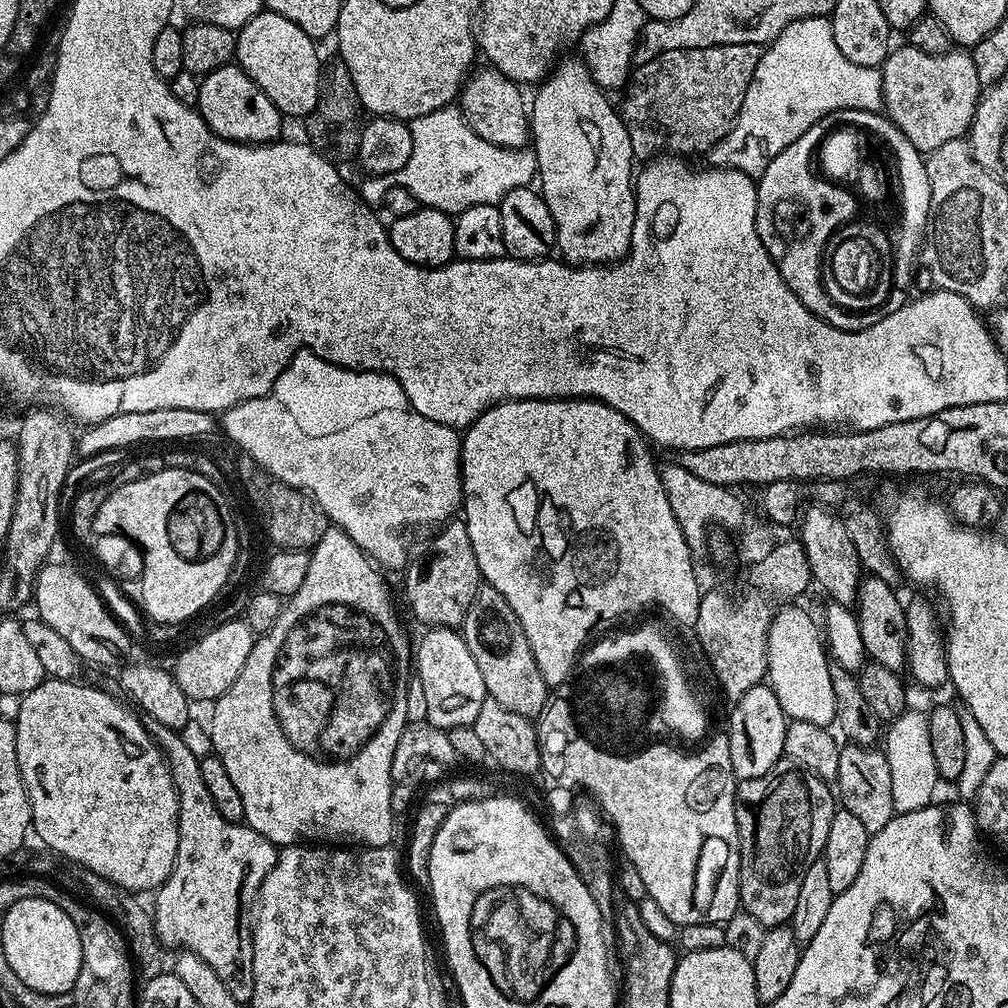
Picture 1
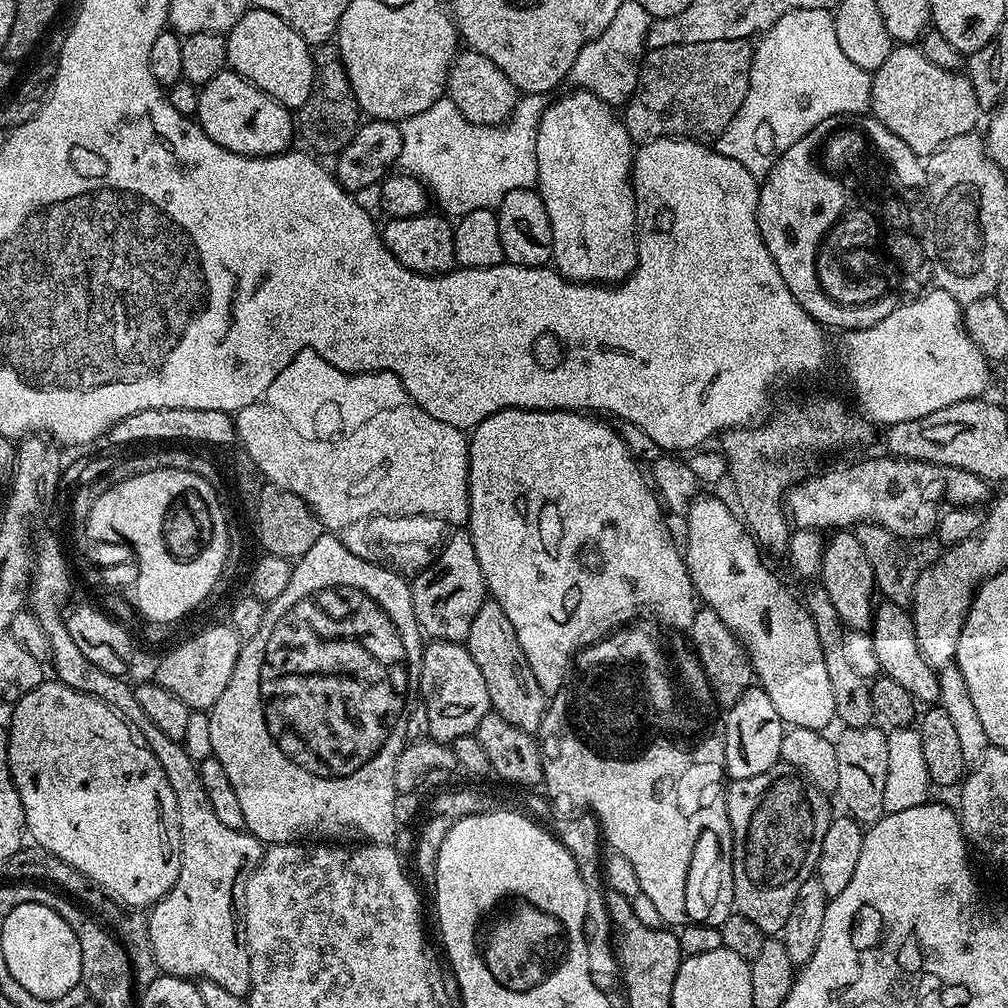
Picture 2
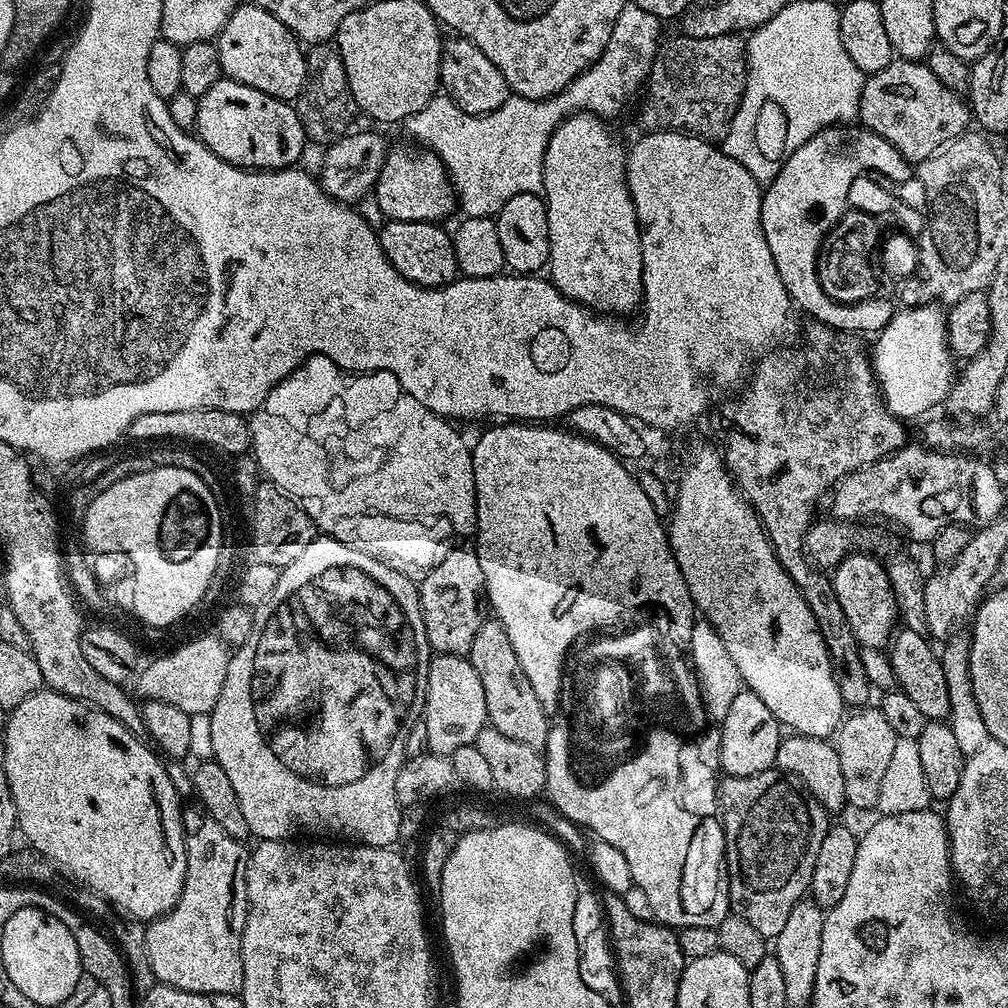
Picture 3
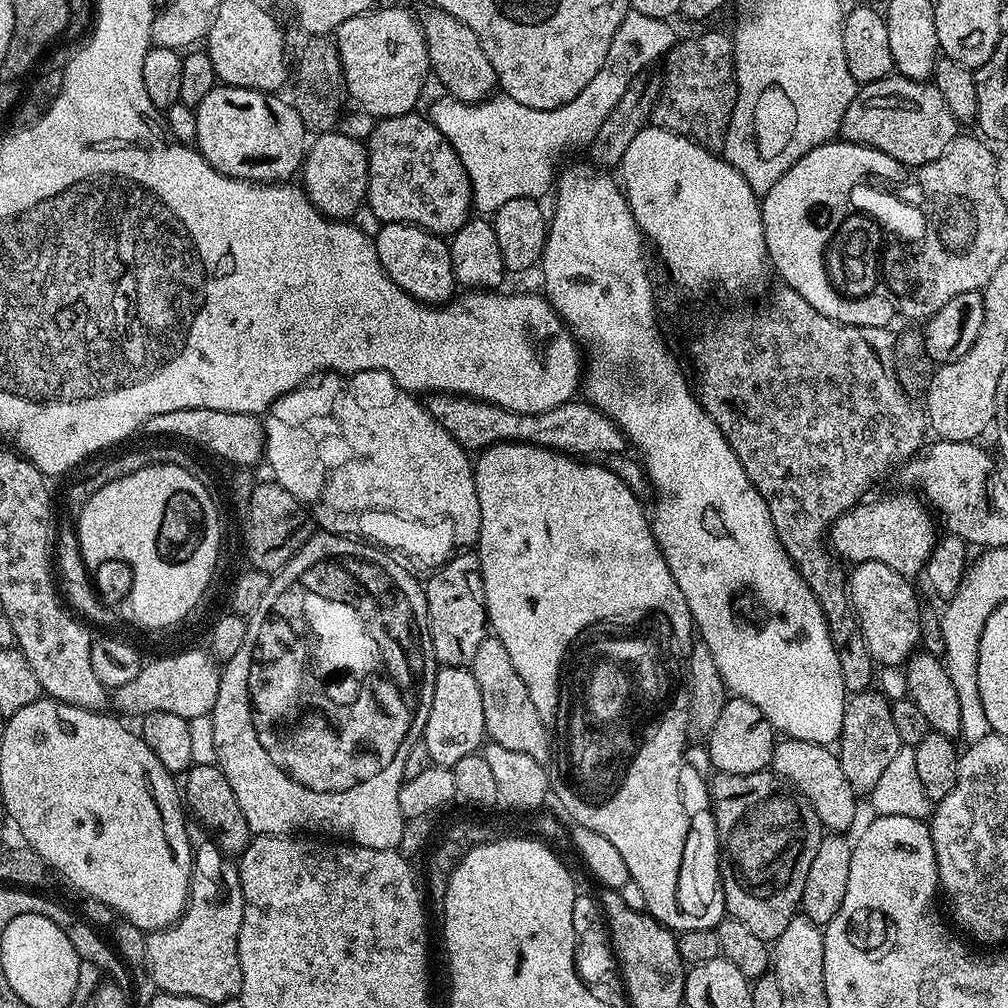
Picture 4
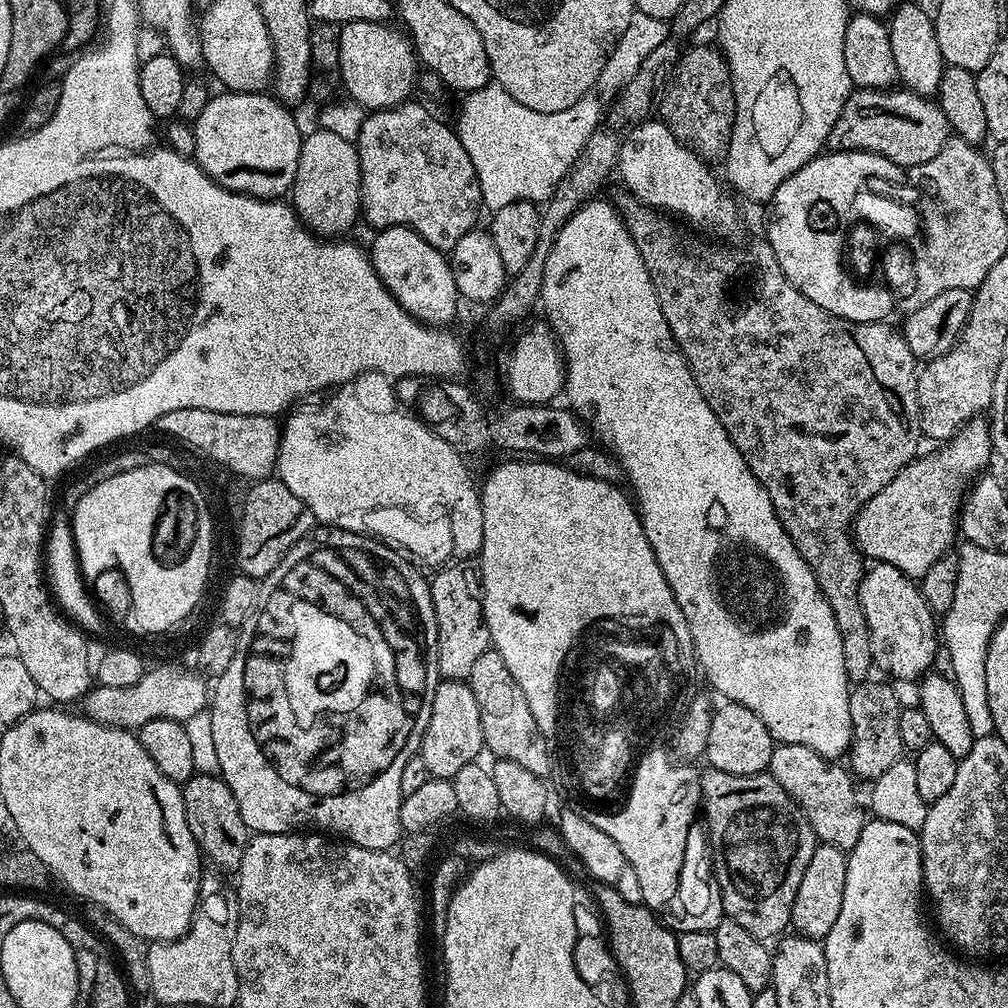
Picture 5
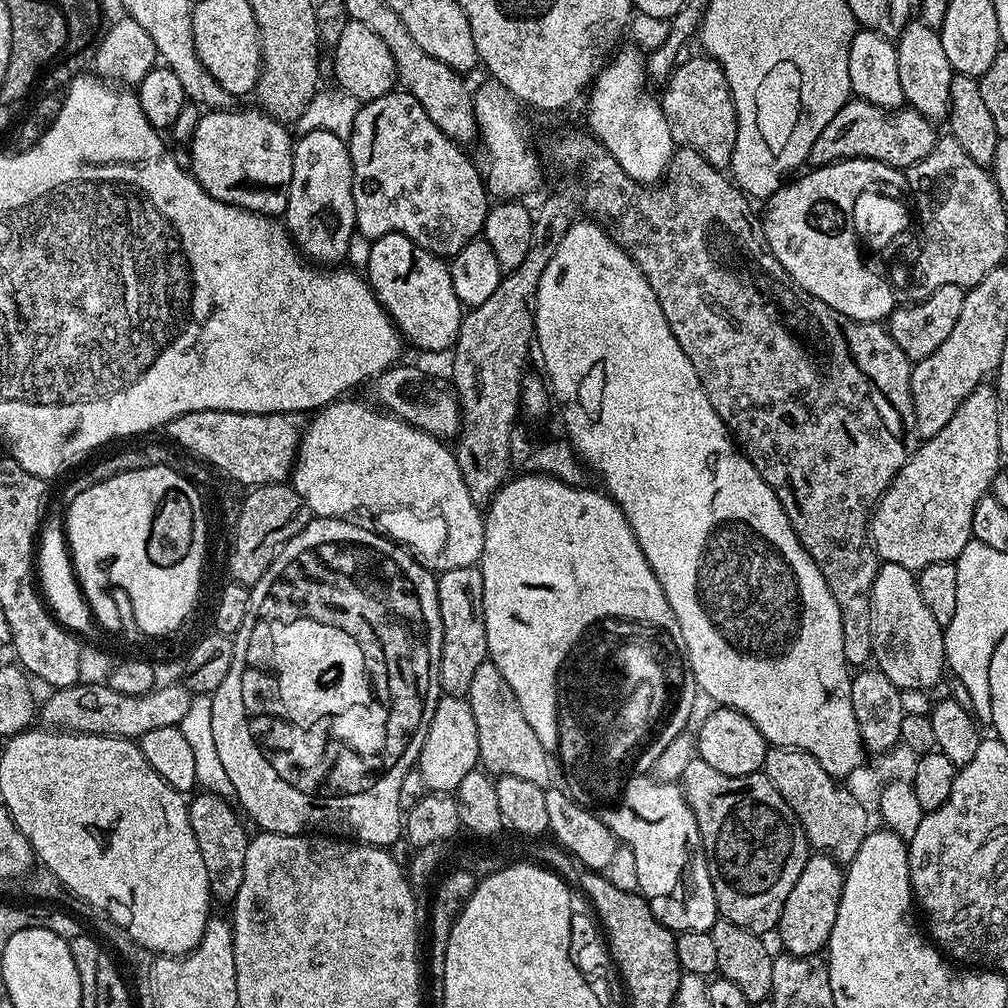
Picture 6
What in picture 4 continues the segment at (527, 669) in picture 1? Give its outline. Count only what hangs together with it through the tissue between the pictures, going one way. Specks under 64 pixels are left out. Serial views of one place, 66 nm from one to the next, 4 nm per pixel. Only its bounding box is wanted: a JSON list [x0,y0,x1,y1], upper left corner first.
[470,634,550,765]

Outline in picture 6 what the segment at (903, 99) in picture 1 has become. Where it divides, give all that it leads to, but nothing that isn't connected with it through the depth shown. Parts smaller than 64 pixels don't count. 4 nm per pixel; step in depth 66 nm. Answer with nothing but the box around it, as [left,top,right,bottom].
[808,98,938,169]

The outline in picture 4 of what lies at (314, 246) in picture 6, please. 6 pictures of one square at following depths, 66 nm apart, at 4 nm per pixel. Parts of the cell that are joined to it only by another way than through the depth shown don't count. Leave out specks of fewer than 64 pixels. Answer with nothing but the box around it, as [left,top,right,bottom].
[302,130,368,222]

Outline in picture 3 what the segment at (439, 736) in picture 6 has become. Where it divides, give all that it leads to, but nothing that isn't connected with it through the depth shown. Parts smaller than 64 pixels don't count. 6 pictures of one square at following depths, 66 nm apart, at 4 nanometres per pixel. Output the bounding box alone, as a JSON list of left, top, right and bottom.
[422,654,488,757]

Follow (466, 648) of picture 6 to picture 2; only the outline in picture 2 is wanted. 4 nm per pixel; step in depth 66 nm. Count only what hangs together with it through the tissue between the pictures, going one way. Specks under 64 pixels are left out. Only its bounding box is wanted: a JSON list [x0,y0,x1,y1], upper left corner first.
[410,530,486,644]

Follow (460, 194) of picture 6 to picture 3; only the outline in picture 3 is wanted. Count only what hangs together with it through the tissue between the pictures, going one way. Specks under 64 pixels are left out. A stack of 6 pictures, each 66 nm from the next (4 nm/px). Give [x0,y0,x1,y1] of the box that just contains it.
[376,144,458,224]

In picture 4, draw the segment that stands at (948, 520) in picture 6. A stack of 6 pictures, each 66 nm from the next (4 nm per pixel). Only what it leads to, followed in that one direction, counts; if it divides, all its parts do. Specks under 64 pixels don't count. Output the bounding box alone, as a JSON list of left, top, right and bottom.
[831,494,938,578]

